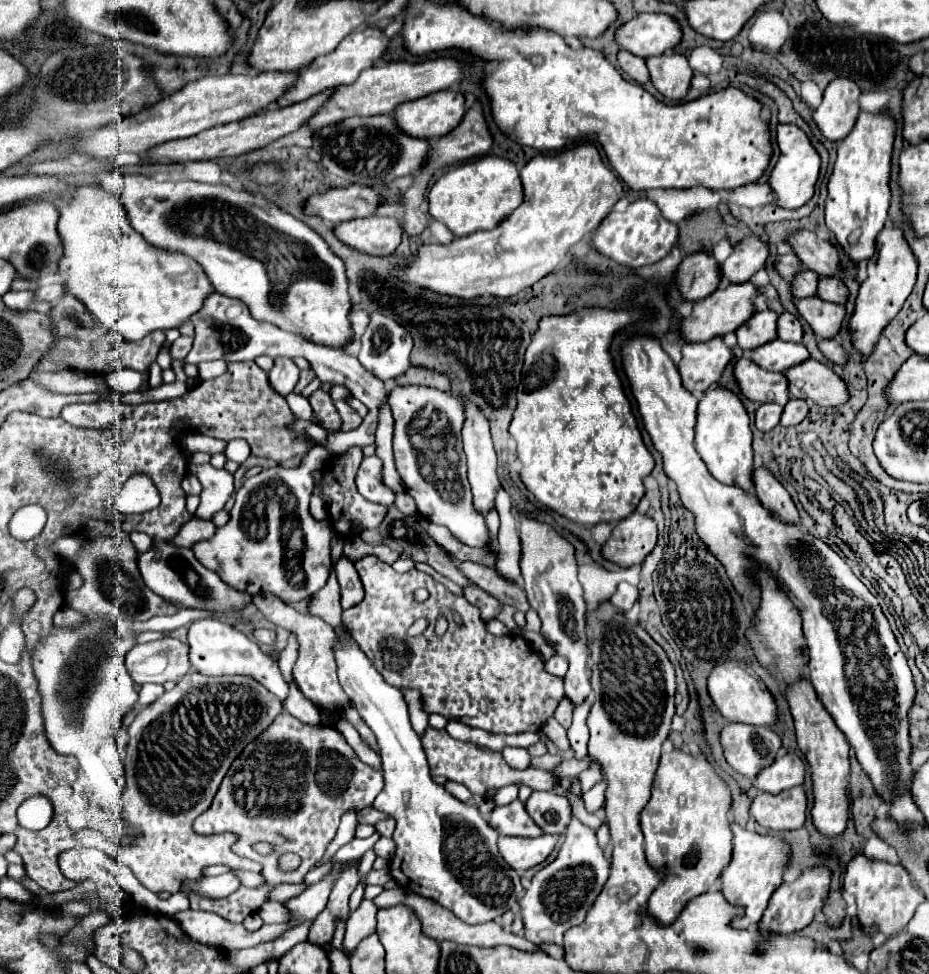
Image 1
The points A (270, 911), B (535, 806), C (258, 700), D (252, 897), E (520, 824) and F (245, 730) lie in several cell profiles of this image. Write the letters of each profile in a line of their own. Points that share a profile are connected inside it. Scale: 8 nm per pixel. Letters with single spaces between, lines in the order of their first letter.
A
B
C F
D
E

